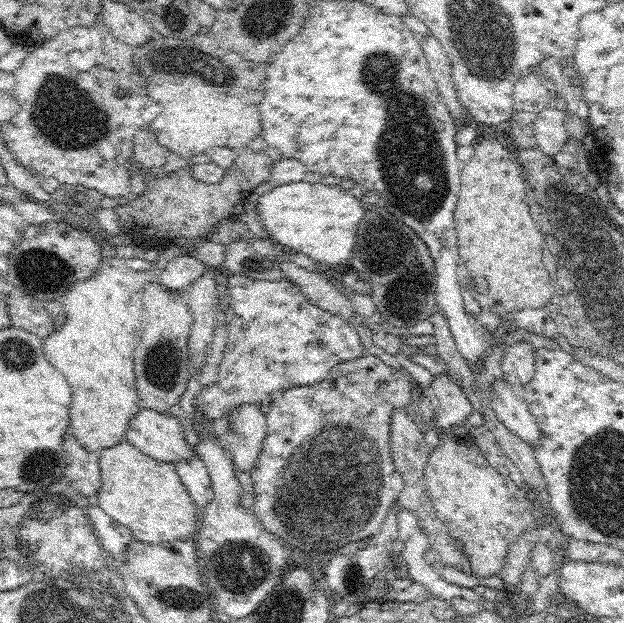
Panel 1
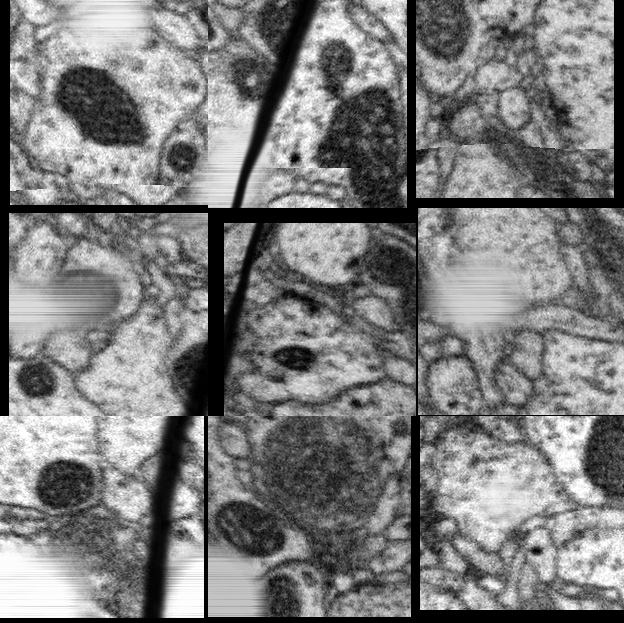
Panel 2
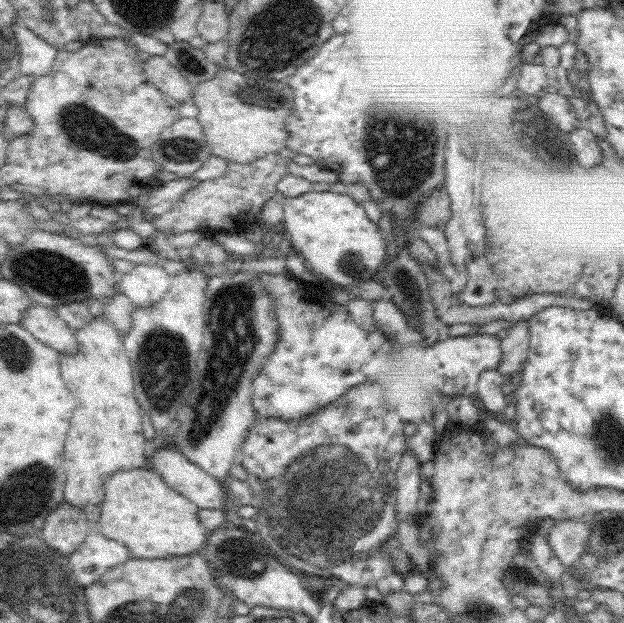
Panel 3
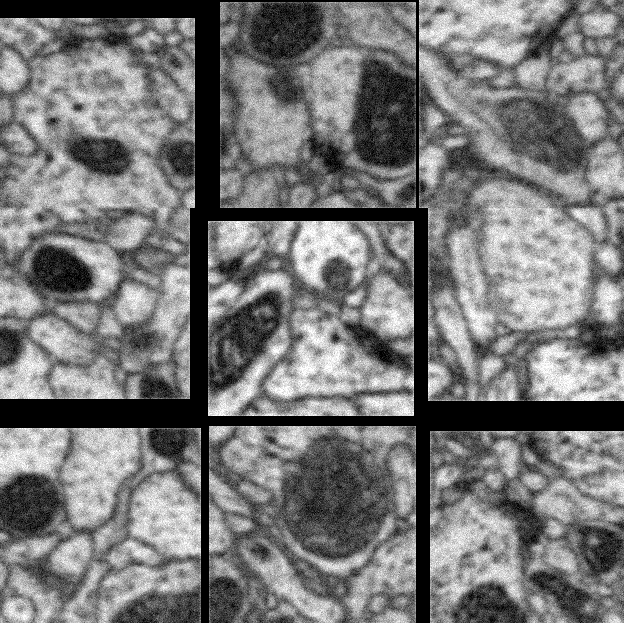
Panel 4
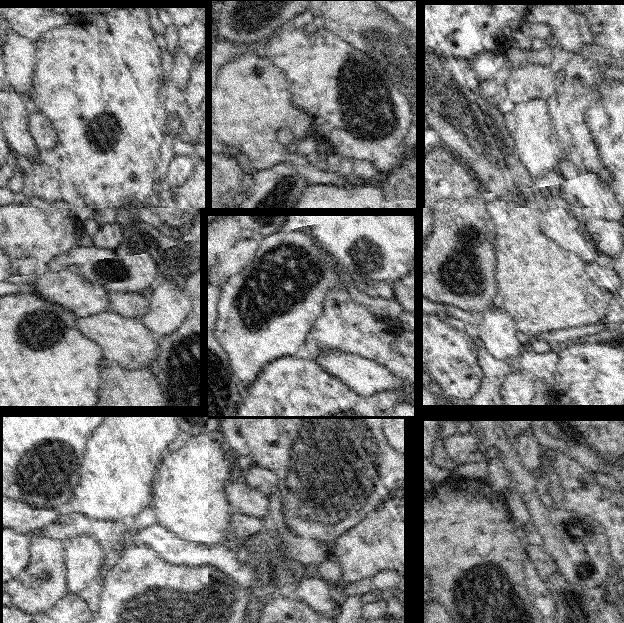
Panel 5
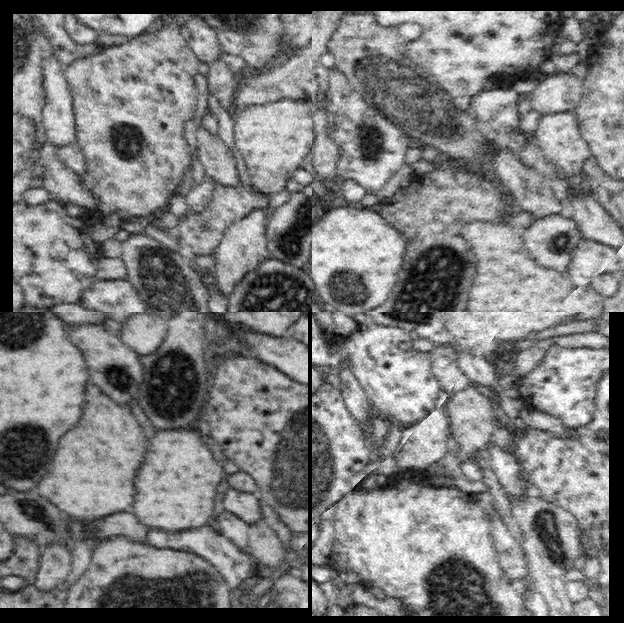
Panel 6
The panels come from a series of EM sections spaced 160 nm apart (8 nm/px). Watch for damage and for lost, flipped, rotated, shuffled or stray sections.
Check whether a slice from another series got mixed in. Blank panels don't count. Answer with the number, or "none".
none

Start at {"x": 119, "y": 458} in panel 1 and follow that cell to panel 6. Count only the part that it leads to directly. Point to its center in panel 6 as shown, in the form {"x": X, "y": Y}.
{"x": 176, "y": 487}

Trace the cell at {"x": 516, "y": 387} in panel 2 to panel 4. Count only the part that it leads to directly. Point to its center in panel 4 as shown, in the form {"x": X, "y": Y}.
{"x": 433, "y": 379}

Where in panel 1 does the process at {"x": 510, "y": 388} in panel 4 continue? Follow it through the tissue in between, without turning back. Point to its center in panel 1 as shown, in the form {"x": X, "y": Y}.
{"x": 518, "y": 365}

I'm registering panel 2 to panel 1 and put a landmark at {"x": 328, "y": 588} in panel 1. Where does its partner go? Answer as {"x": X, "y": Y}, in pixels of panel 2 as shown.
{"x": 326, "y": 567}

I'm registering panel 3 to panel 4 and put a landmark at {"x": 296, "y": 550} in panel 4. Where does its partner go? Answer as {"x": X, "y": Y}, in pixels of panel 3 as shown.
{"x": 281, "y": 554}

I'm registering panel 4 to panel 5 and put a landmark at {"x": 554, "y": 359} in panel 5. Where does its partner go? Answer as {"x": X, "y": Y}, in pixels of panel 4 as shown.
{"x": 532, "y": 372}

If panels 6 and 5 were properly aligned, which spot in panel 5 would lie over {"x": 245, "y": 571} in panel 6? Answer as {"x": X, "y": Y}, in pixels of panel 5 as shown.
{"x": 267, "y": 585}

